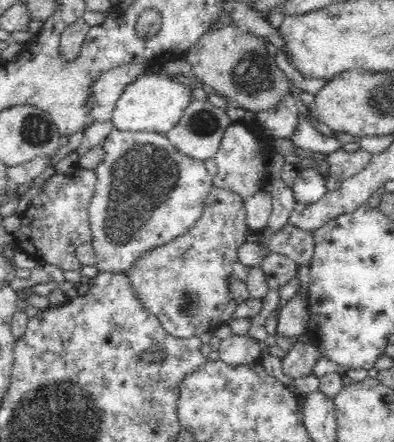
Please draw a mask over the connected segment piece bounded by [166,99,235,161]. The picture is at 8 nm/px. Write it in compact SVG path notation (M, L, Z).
M194 99L192 102L193 104L185 110L185 116L180 120L180 123L174 129L170 129L166 135L180 152L196 160L210 160L210 158L216 156L220 142L224 138L224 132L235 121L226 114L226 110L212 106L209 101Z

